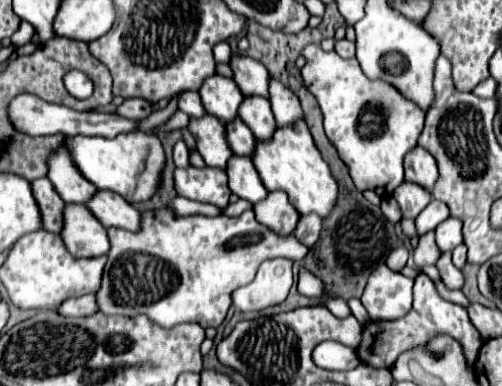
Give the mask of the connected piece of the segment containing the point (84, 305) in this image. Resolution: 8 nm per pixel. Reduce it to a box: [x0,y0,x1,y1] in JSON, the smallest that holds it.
[59,294,99,316]

